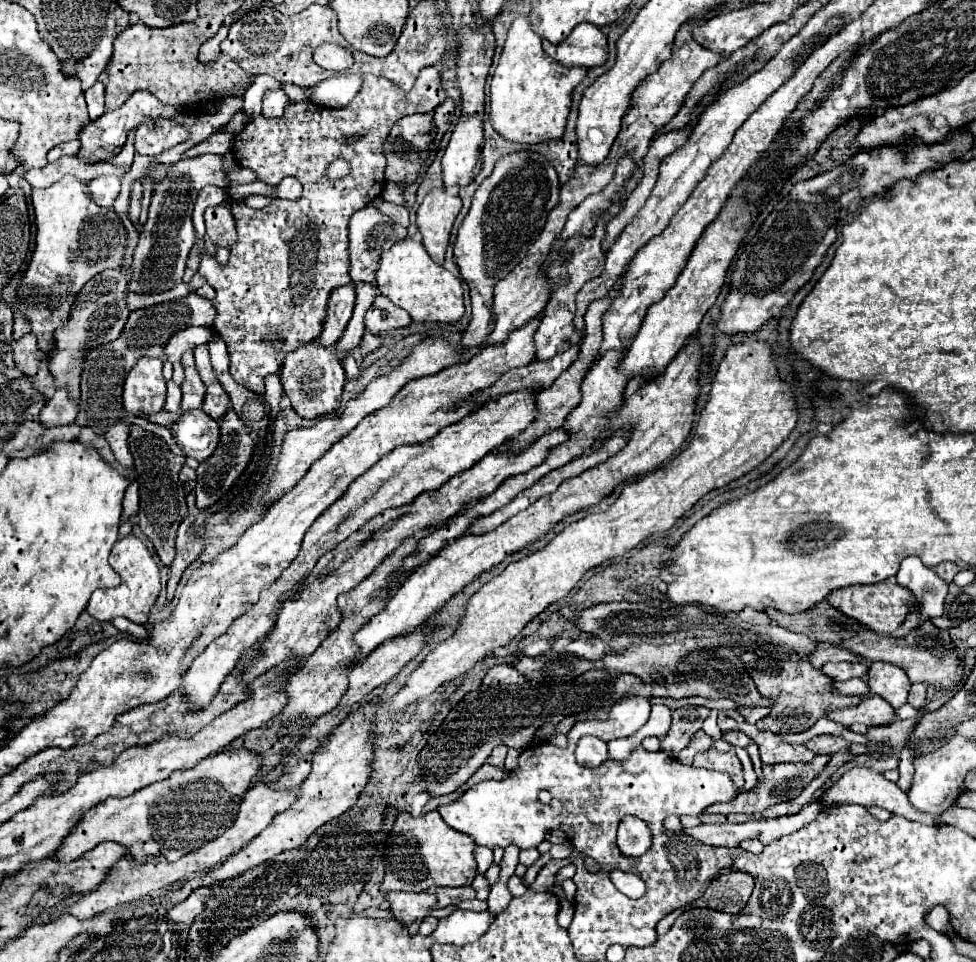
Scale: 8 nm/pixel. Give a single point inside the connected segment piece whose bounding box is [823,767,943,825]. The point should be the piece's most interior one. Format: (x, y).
(862, 785)

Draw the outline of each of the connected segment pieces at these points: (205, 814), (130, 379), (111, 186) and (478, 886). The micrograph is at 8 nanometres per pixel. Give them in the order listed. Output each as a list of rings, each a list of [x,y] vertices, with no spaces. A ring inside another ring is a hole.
[[[221,751],[191,769],[171,773],[165,781],[151,783],[133,795],[109,797],[77,823],[77,829],[63,841],[55,859],[73,861],[101,841],[117,841],[125,845],[129,855],[137,861],[149,855],[165,855],[167,851],[175,861],[219,837],[233,823],[241,797],[257,779],[257,769],[261,769],[261,763],[253,751]]]
[[[139,359],[129,371],[123,387],[123,407],[127,413],[155,413],[165,403],[165,379],[159,359]]]
[[[101,175],[93,181],[89,181],[89,191],[97,205],[101,207],[113,207],[117,195],[121,189],[121,177],[117,175]]]
[[[479,873],[475,877],[473,889],[477,891],[477,899],[487,899],[487,895],[489,895],[489,881],[487,881],[487,877],[483,873]]]

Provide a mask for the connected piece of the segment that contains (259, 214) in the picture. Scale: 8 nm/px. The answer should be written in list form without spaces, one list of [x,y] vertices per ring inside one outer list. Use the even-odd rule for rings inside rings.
[[[425,67],[425,69],[421,69],[421,73],[419,73],[419,77],[417,77],[417,81],[415,81],[415,85],[413,85],[413,89],[411,89],[409,93],[397,89],[397,87],[395,87],[389,79],[385,79],[385,77],[363,75],[363,85],[361,85],[359,93],[357,93],[357,95],[353,97],[353,101],[351,101],[349,105],[345,105],[345,107],[331,109],[331,107],[317,107],[317,105],[313,105],[311,101],[301,101],[301,103],[289,101],[287,107],[285,107],[283,117],[277,117],[277,119],[269,119],[269,117],[263,117],[263,115],[253,117],[253,119],[243,127],[243,131],[235,135],[235,147],[233,147],[235,159],[239,161],[239,165],[251,169],[251,171],[257,175],[259,181],[265,181],[267,185],[279,185],[283,177],[293,175],[293,177],[297,177],[297,179],[301,181],[301,185],[303,185],[303,197],[297,199],[297,201],[285,201],[285,199],[273,197],[271,203],[269,203],[267,207],[263,207],[263,209],[249,209],[249,207],[243,205],[243,203],[237,203],[237,205],[233,207],[233,215],[237,217],[237,243],[231,247],[231,257],[229,257],[229,261],[227,261],[225,265],[221,265],[221,263],[207,251],[203,239],[197,239],[195,245],[193,245],[193,247],[199,249],[199,259],[201,259],[201,261],[199,261],[199,275],[203,275],[203,277],[207,279],[207,283],[209,283],[209,285],[215,289],[215,293],[217,293],[215,299],[211,301],[213,307],[215,307],[215,311],[217,311],[215,323],[213,323],[213,331],[215,331],[215,333],[225,341],[225,345],[227,345],[227,351],[229,351],[229,357],[231,357],[231,375],[233,375],[233,379],[235,379],[239,385],[251,389],[251,391],[257,393],[257,395],[263,395],[263,391],[265,391],[265,389],[263,389],[263,379],[280,371],[283,355],[285,355],[287,351],[297,349],[297,345],[301,345],[301,343],[305,343],[305,341],[313,341],[313,339],[317,339],[317,337],[321,335],[323,323],[325,323],[325,317],[327,317],[327,303],[329,303],[331,291],[333,291],[335,287],[339,287],[339,285],[351,283],[351,279],[349,279],[349,251],[347,251],[347,225],[349,225],[349,217],[351,217],[357,209],[363,209],[369,201],[373,201],[373,199],[383,191],[383,187],[385,187],[385,179],[383,179],[385,159],[383,159],[383,149],[381,149],[381,145],[383,145],[385,137],[389,135],[389,129],[393,127],[393,123],[395,123],[397,119],[401,119],[401,117],[405,117],[405,115],[411,115],[411,113],[429,113],[429,111],[433,111],[437,103],[445,101],[445,97],[447,97],[447,95],[445,95],[445,91],[441,89],[439,73],[437,73],[435,67]],[[353,133],[357,133],[359,139],[357,139],[355,145],[347,145],[345,139],[347,139],[349,135],[353,135]],[[335,159],[353,159],[353,169],[351,169],[351,173],[349,173],[347,177],[341,177],[341,179],[329,179],[329,177],[327,177],[327,167],[329,167]]]

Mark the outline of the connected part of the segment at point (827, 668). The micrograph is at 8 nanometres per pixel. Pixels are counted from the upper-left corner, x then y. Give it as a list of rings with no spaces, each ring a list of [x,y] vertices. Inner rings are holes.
[[[825,663],[821,669],[827,677],[831,677],[833,681],[847,681],[851,677],[865,677],[867,673],[867,663]]]

